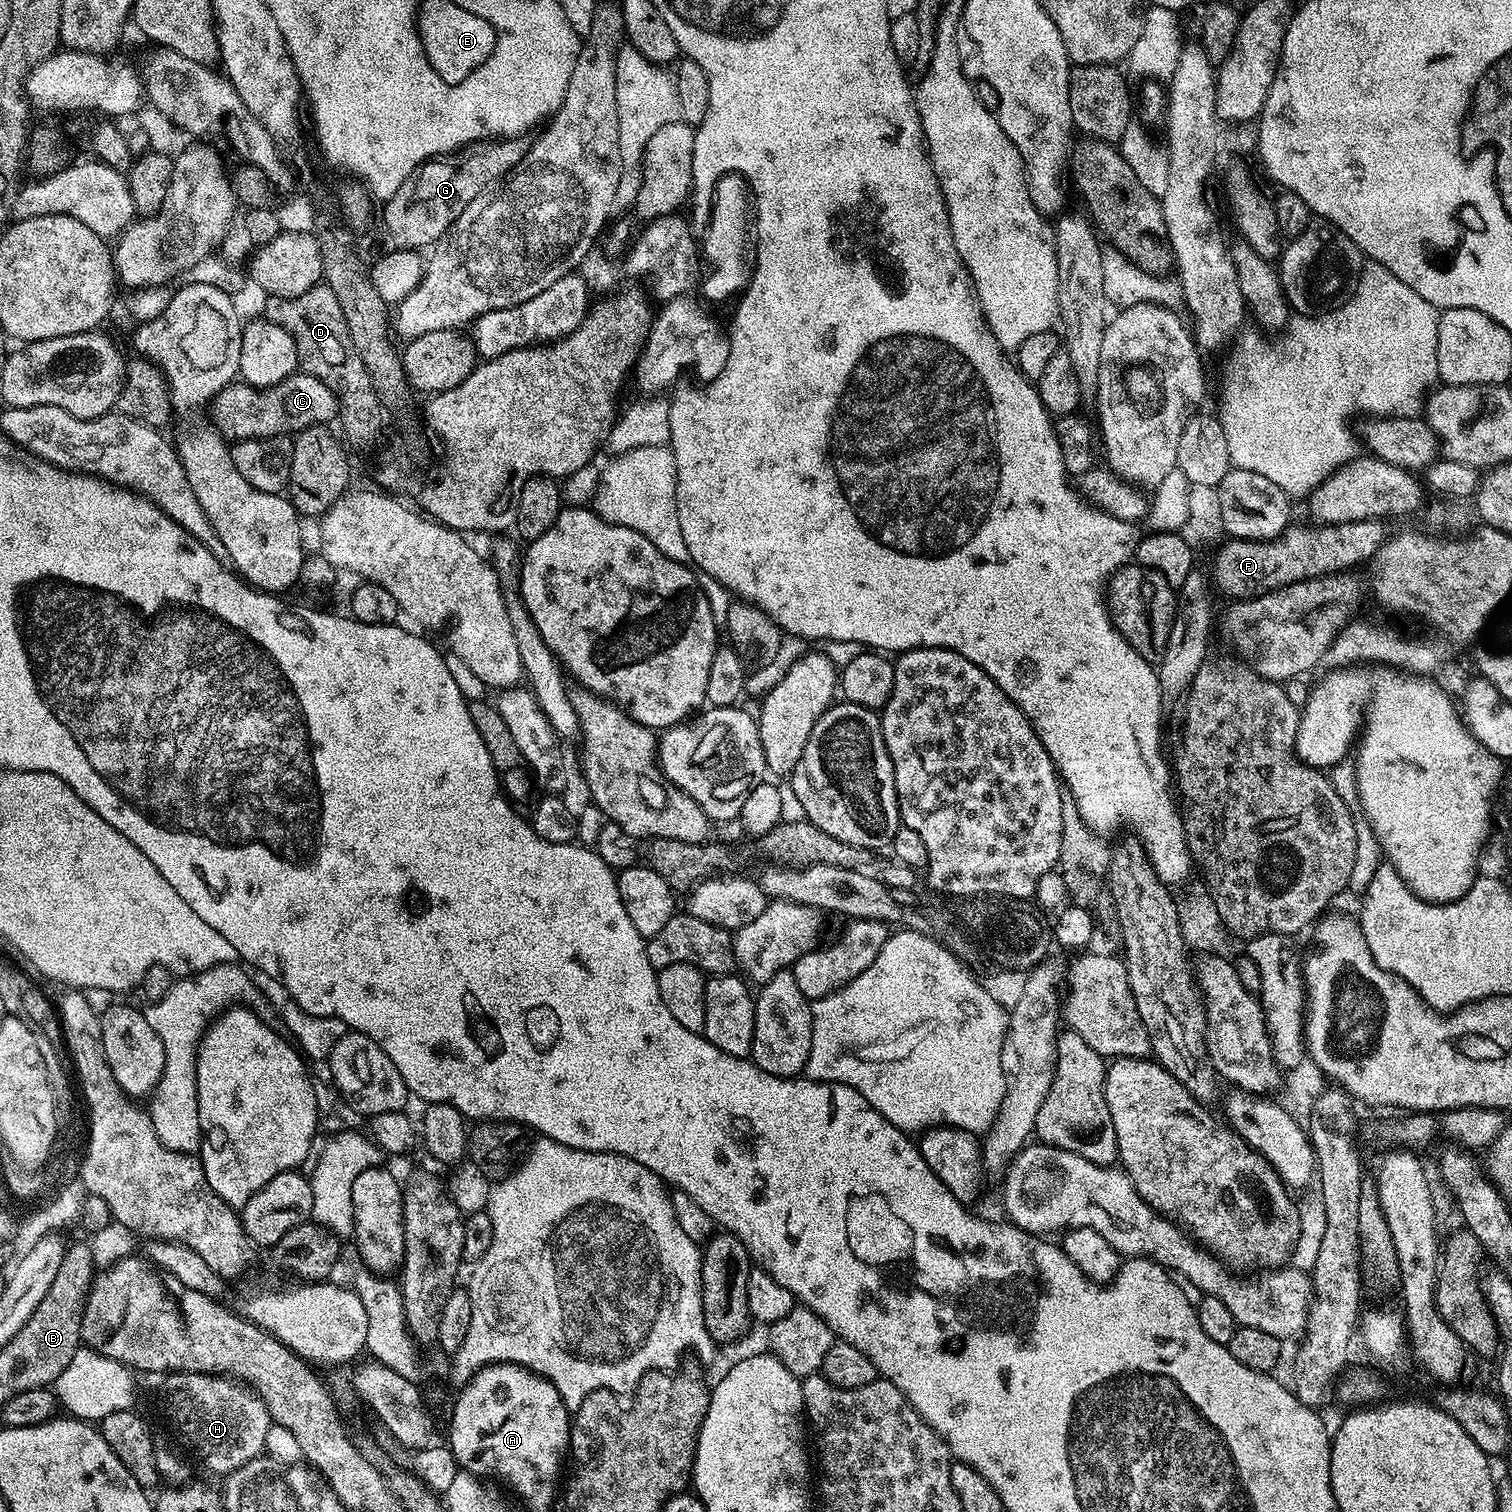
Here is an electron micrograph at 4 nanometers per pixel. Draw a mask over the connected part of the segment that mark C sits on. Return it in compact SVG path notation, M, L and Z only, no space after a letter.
M303 370L293 372L273 389L261 390L243 382L227 384L210 405L216 429L232 442L299 434L307 428L331 425L339 414L340 401L330 386Z

